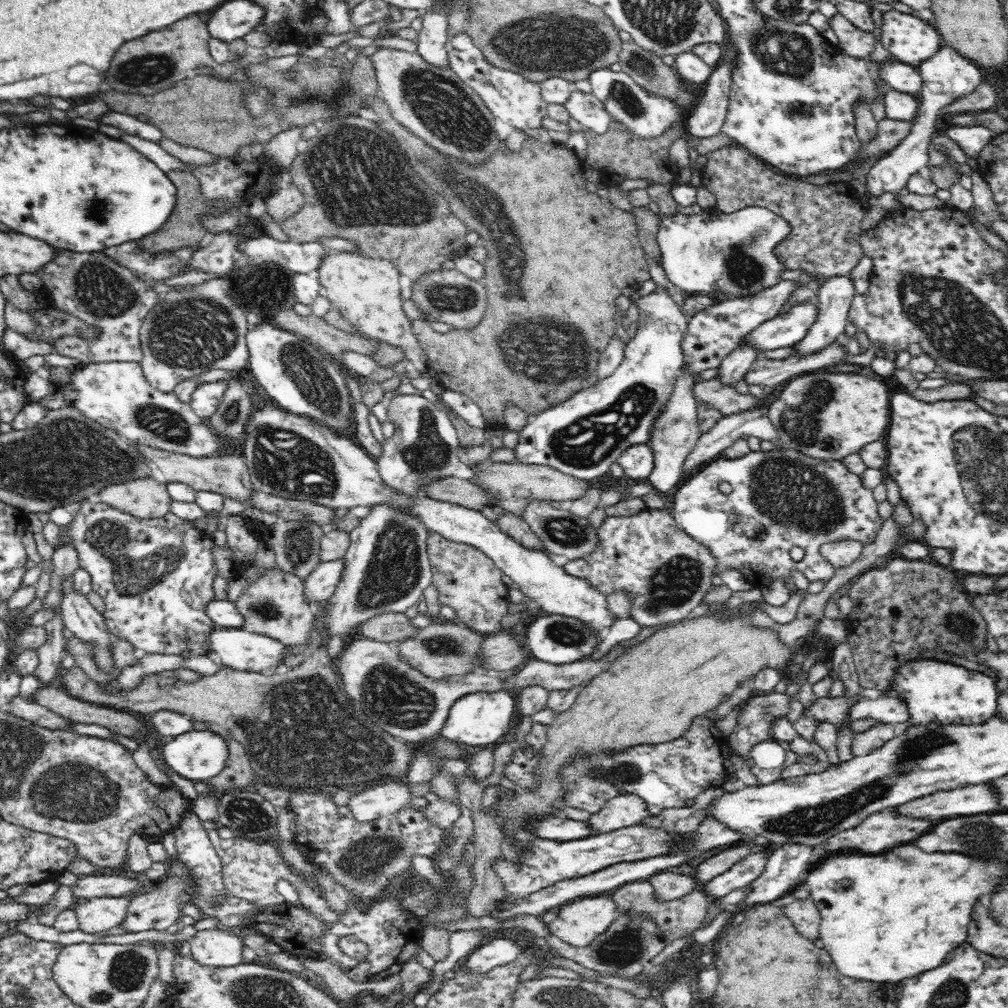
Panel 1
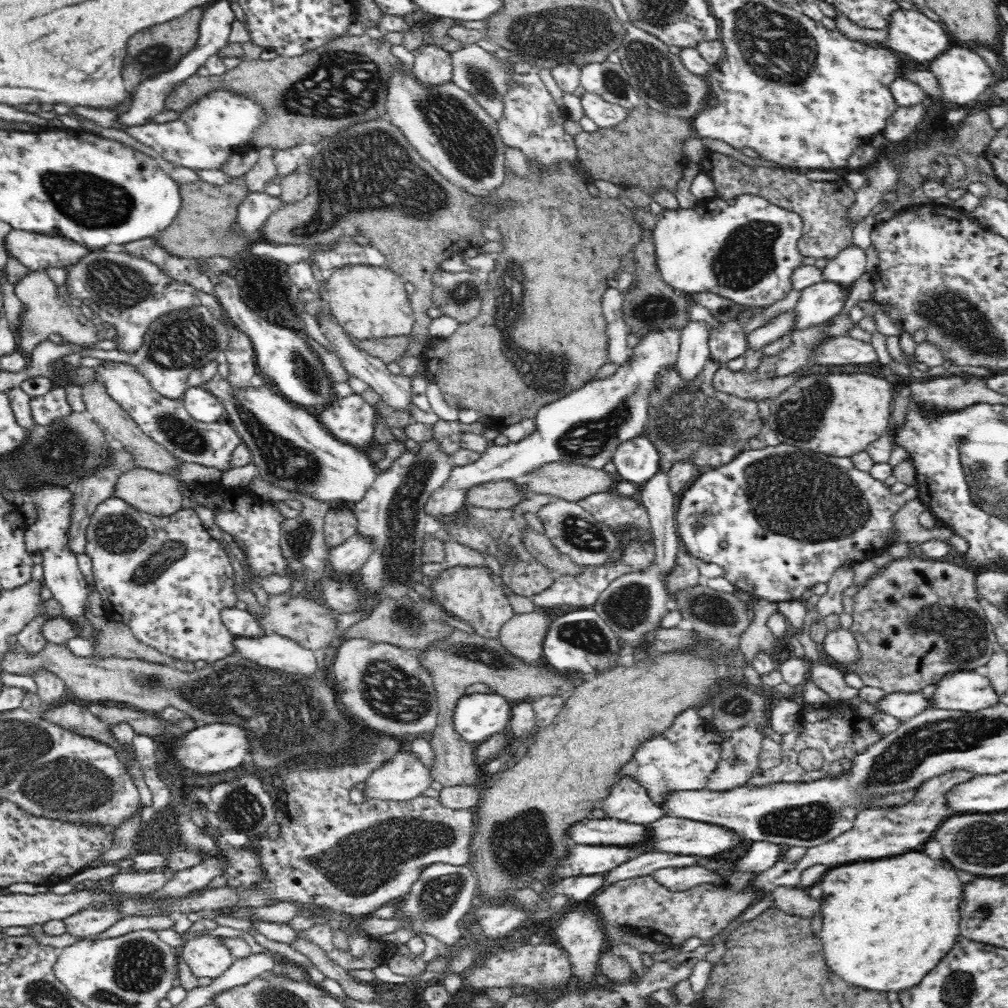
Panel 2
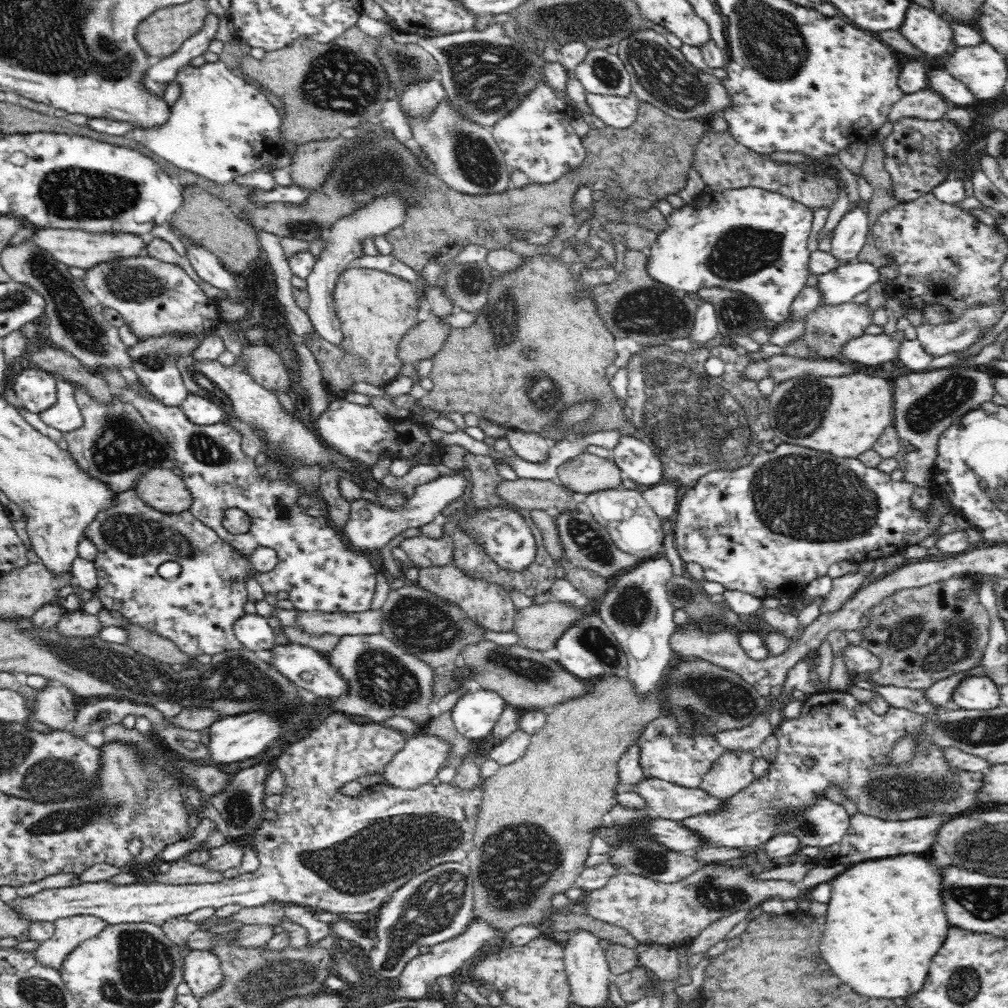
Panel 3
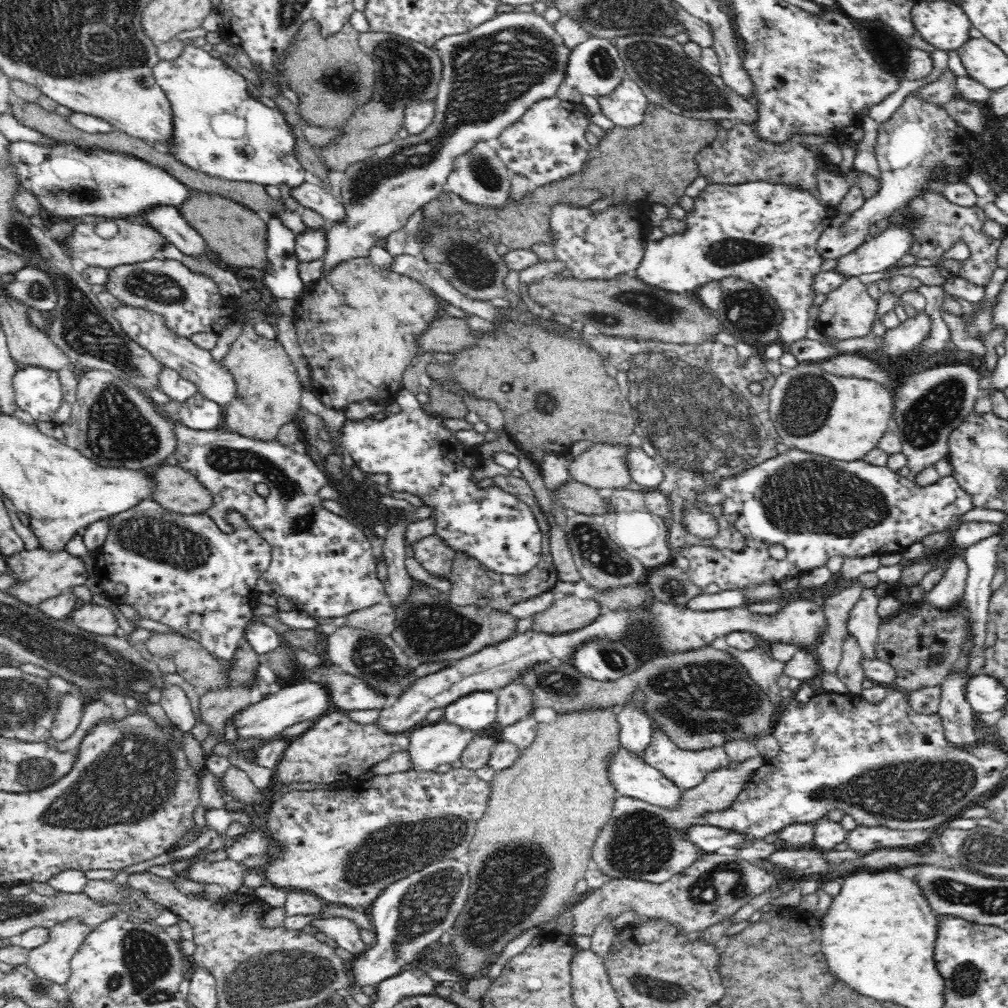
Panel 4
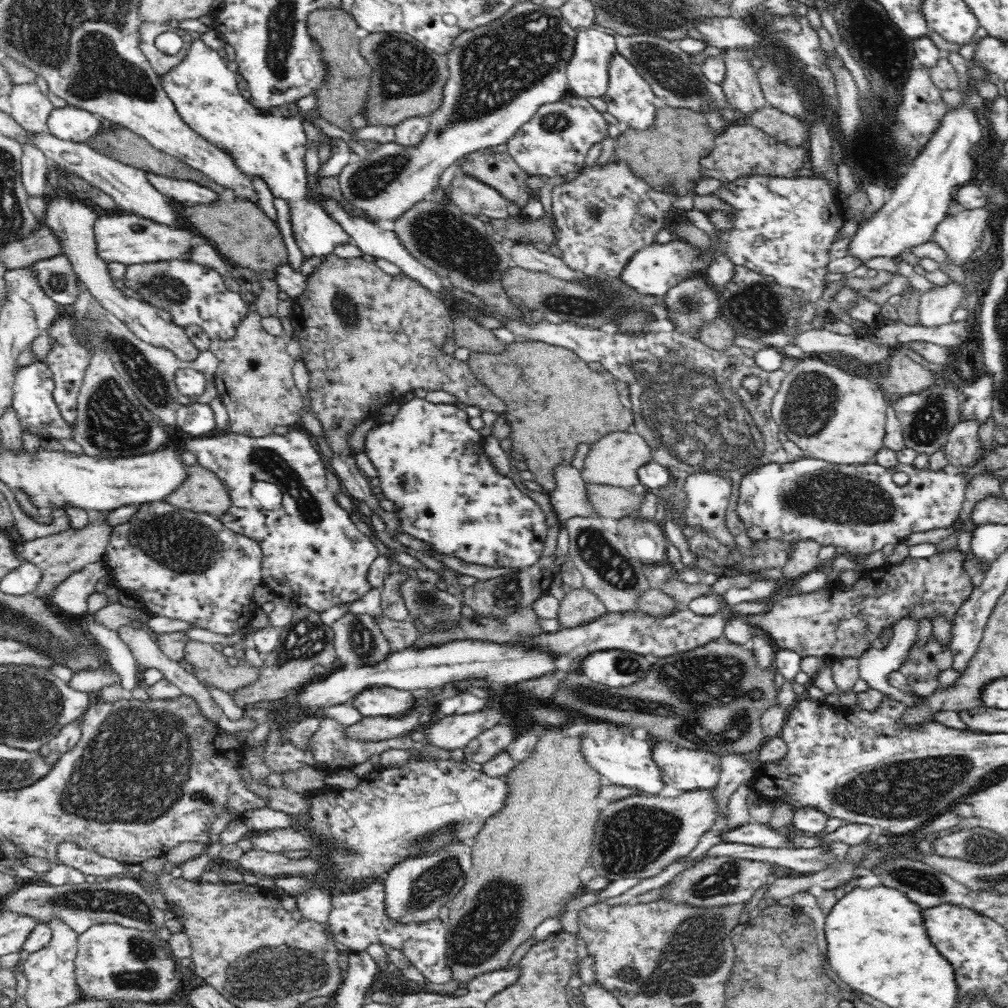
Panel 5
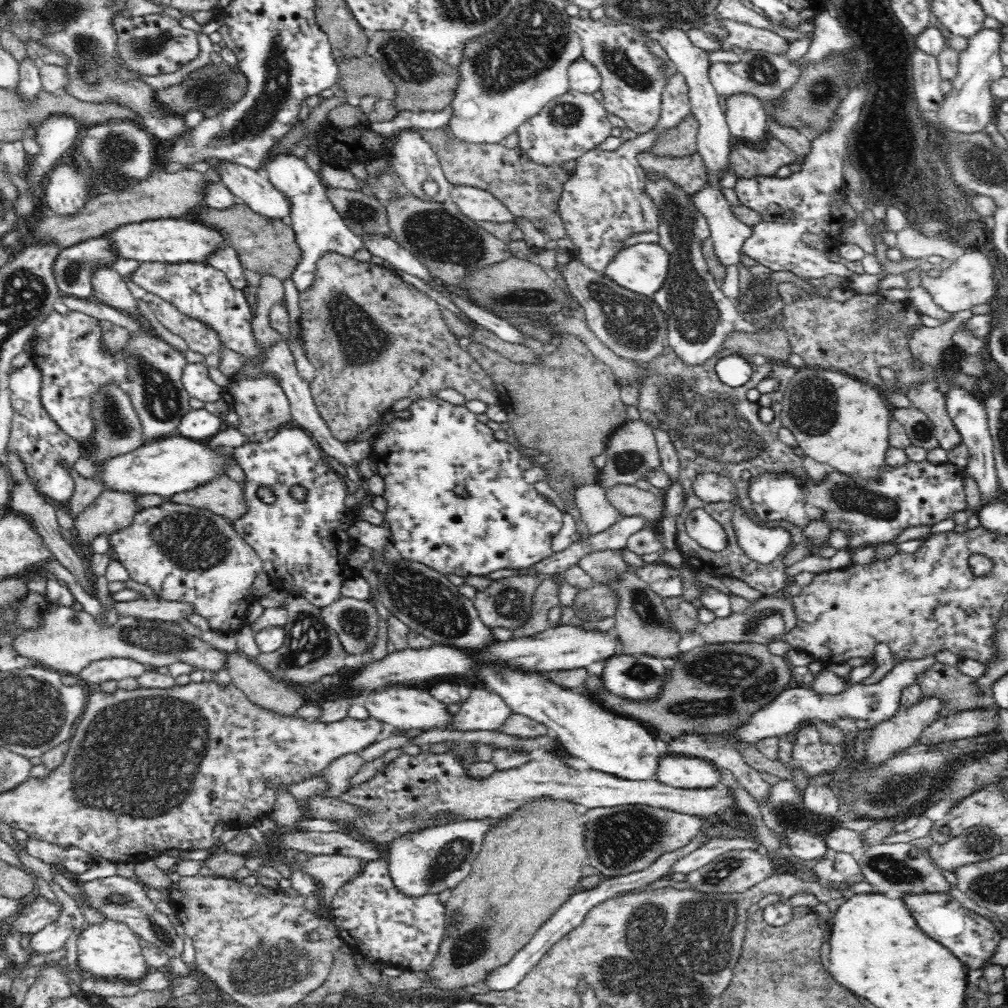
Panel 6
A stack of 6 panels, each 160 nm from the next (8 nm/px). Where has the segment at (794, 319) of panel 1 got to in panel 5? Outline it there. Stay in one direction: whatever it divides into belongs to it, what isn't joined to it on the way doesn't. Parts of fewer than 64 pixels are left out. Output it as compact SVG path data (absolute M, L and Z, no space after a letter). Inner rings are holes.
M972 58L967 68L968 80L966 92L962 92L962 102L954 108L947 108L946 114L938 121L938 126L921 148L922 152L918 152L897 185L887 194L882 208L874 210L869 219L861 221L850 238L848 253L860 257L862 262L881 256L894 258L906 248L911 249L930 241L938 223L955 204L954 193L960 186L973 182L975 162L970 150L974 144L986 139L980 116L988 111L988 102L979 93L979 88L992 73L977 58Z

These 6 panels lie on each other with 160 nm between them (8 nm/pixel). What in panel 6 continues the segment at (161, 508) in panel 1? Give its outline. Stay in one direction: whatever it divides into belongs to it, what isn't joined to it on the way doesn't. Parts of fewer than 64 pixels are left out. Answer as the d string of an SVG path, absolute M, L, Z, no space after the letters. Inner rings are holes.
M228 475L220 476L201 487L179 492L173 496L173 502L210 510L229 522L242 519L248 513L242 484Z

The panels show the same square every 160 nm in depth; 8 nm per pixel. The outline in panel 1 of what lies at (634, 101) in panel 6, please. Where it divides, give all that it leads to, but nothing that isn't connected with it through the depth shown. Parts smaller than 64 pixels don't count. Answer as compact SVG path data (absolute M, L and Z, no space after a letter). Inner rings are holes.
M574 89L568 103L565 104L570 115L588 130L602 134L608 130L612 122L612 115L593 93L586 94Z

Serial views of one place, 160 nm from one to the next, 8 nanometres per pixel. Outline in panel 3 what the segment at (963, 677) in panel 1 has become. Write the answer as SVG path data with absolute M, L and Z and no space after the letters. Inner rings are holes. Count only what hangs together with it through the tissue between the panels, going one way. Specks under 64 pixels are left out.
M987 676L964 678L951 700L962 709L975 711L987 711L1002 704L999 686Z

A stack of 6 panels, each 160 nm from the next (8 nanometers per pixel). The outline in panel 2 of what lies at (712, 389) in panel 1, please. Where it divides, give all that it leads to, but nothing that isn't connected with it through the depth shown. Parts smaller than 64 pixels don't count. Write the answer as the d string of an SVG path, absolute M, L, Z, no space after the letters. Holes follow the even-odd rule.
M725 366L718 369L713 381L718 391L733 392L734 395L750 397L758 402L766 398L772 399L783 390L798 382L802 372L794 371L787 375L761 373L756 370L728 370Z

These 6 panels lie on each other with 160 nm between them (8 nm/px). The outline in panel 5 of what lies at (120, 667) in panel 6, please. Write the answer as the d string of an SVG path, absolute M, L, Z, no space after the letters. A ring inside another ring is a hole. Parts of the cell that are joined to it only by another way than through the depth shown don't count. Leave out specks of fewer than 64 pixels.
M104 659L92 667L84 667L73 672L68 686L96 696L106 686L120 685L120 674Z

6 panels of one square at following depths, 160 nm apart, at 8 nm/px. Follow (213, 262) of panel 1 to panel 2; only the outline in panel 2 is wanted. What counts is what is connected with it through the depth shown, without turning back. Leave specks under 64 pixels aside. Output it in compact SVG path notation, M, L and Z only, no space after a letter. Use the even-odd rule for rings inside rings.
M248 192L243 196L237 206L237 228L242 229L246 235L256 238L260 226L271 213L283 204L282 197L270 196L266 192Z

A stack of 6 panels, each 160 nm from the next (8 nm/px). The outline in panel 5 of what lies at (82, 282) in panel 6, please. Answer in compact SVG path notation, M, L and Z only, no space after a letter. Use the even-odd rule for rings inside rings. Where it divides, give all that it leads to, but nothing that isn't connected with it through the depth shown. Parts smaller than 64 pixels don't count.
M61 252L59 255L39 260L32 267L40 279L44 293L59 306L68 307L79 300L83 286L68 255Z

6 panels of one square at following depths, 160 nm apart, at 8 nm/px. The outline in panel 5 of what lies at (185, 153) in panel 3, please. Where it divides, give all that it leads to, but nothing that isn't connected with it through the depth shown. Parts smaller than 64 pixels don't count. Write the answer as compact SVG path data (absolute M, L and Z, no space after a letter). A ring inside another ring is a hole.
M201 39L194 40L188 55L178 64L177 68L168 74L160 75L160 78L163 90L174 102L178 113L182 115L182 119L190 125L190 128L214 143L222 151L230 154L236 165L248 177L253 178L254 175L262 177L276 198L282 198L288 202L293 236L300 252L302 252L303 260L328 256L336 246L351 242L351 236L344 230L344 227L326 210L325 200L322 200L319 189L316 190L310 186L310 178L308 178L305 164L305 154L308 148L305 146L306 137L300 118L292 117L286 113L263 115L255 110L249 100L246 100L240 93L237 76L228 70L226 60L220 58L218 52L204 44Z

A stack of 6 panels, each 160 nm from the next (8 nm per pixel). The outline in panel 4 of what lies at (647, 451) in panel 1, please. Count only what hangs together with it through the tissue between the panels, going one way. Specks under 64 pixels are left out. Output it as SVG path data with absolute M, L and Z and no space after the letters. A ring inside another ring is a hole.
M634 447L629 456L629 469L632 480L651 490L664 480L664 473L657 460L650 458L641 447Z

